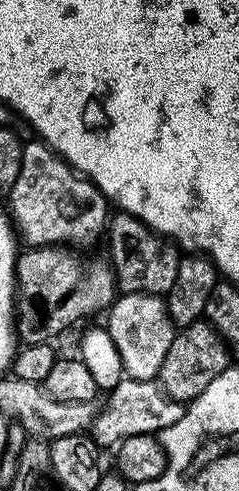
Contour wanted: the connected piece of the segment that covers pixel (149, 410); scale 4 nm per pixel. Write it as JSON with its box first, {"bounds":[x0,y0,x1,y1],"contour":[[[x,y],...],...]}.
{"bounds":[89,378,184,446],"contour":[[[124,378],[121,383],[110,389],[107,401],[96,411],[95,421],[89,429],[89,435],[100,446],[118,446],[125,438],[133,434],[162,434],[183,416],[184,401],[174,400],[155,380],[132,380]]]}

